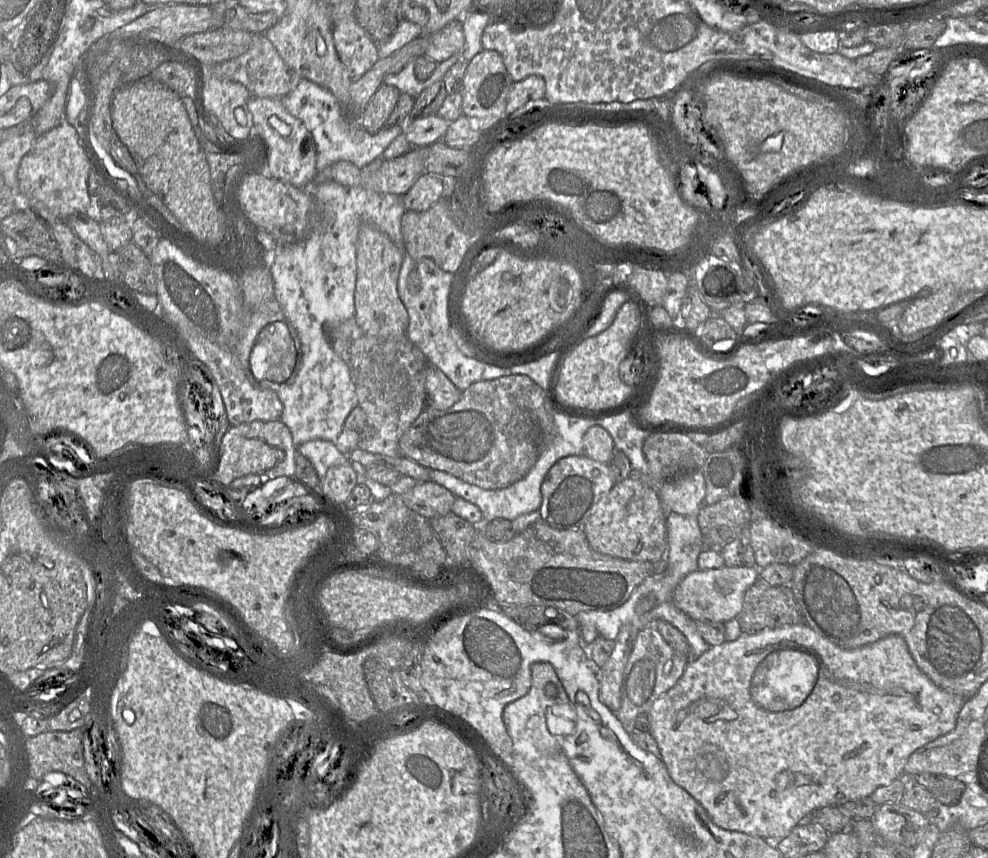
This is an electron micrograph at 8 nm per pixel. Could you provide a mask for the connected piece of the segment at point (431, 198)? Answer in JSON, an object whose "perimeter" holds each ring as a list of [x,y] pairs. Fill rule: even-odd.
{"perimeter":[[[423,173],[405,193],[403,203],[406,211],[425,211],[443,197],[445,183],[439,175]]]}

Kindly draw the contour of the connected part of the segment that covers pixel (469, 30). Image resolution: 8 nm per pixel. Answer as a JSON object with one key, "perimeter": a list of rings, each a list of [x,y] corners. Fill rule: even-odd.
{"perimeter":[[[470,10],[459,21],[465,38],[461,57],[470,61],[483,50],[481,37],[491,18],[486,13]]]}

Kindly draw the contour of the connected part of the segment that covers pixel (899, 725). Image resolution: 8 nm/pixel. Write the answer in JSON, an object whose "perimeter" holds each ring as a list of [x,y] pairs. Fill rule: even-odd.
{"perimeter":[[[805,622],[764,629],[755,634],[742,632],[736,640],[711,646],[698,658],[690,659],[681,678],[649,710],[649,731],[657,742],[660,758],[672,780],[706,810],[717,826],[773,842],[787,836],[815,810],[869,797],[878,787],[901,778],[914,751],[955,728],[966,699],[936,686],[919,669],[901,635],[891,634],[859,648],[844,649],[815,632]]]}

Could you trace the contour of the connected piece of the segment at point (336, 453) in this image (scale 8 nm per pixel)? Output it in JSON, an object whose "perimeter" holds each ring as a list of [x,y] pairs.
{"perimeter":[[[307,441],[298,446],[297,450],[311,461],[320,481],[324,478],[328,468],[331,466],[348,463],[348,455],[343,454],[332,441]]]}

